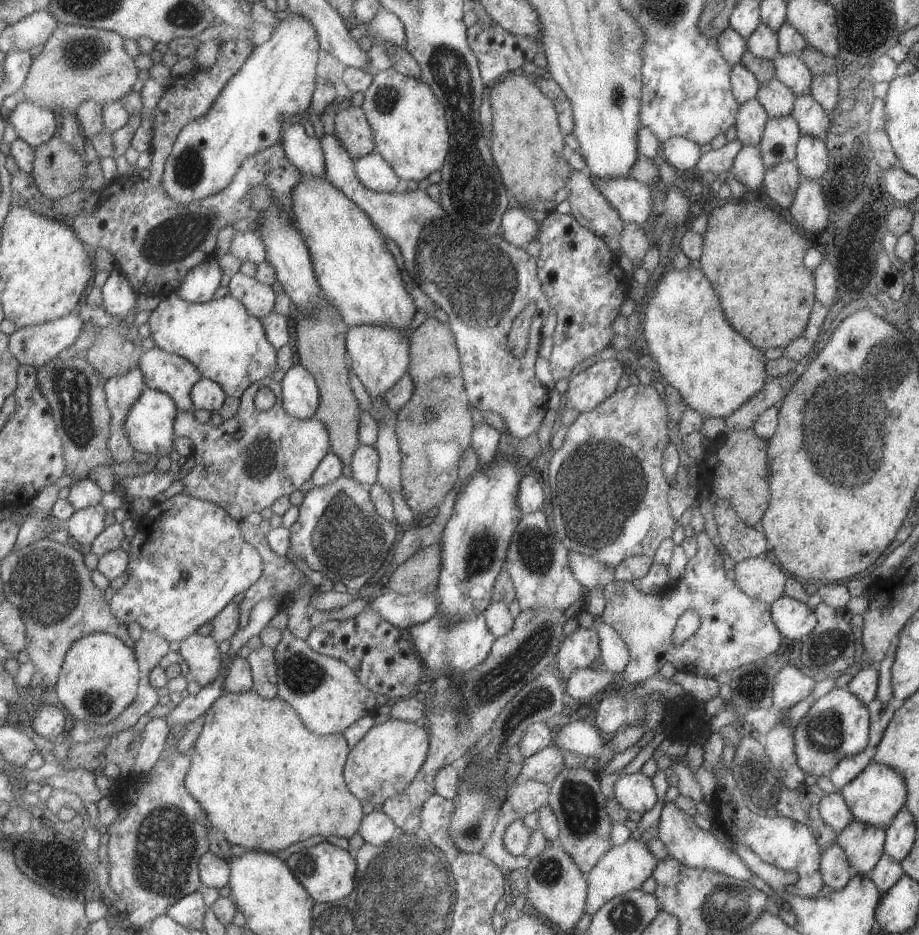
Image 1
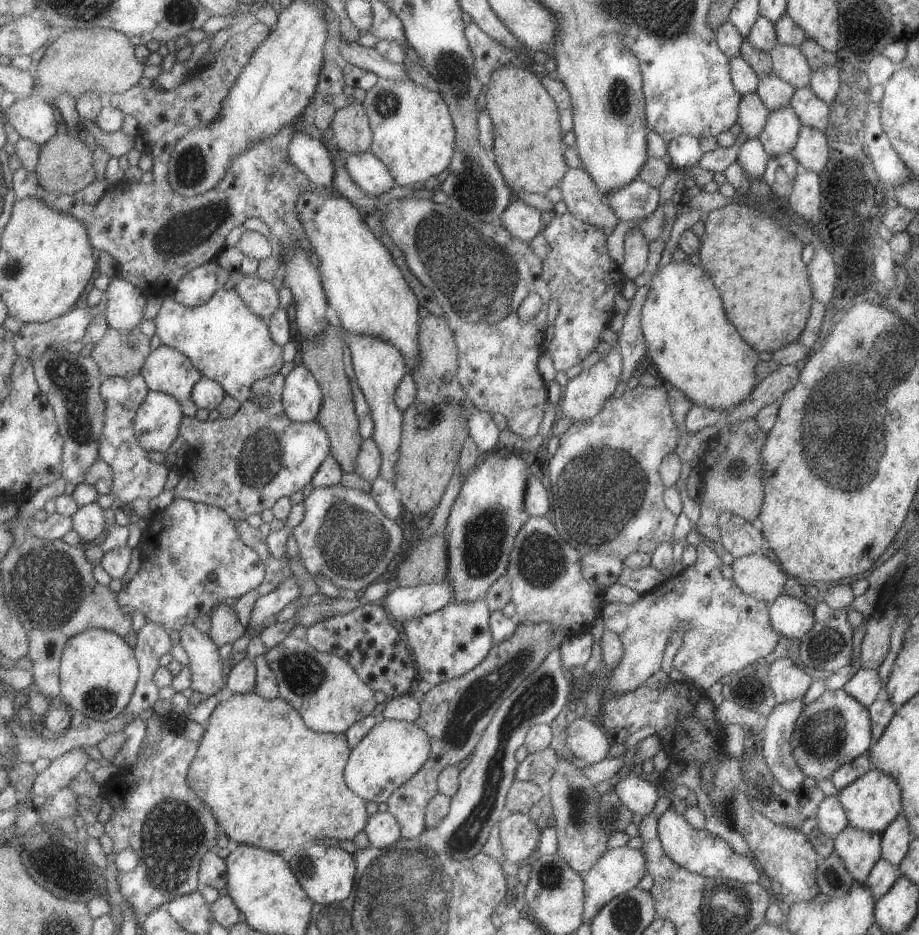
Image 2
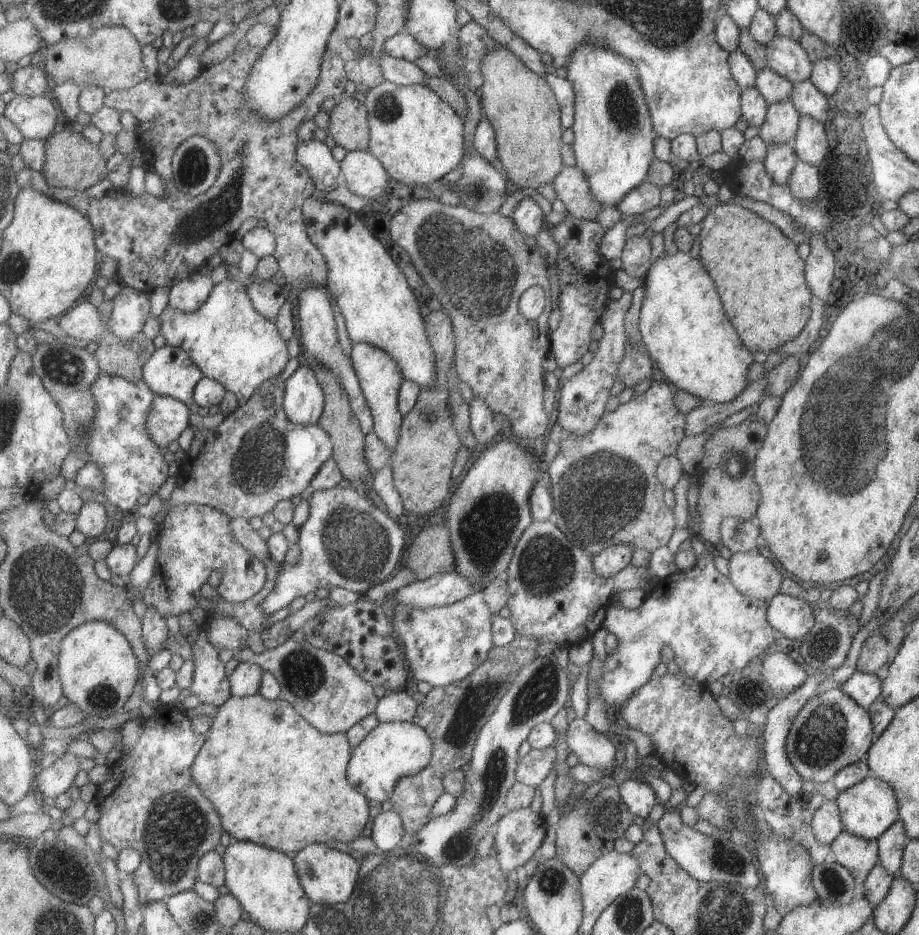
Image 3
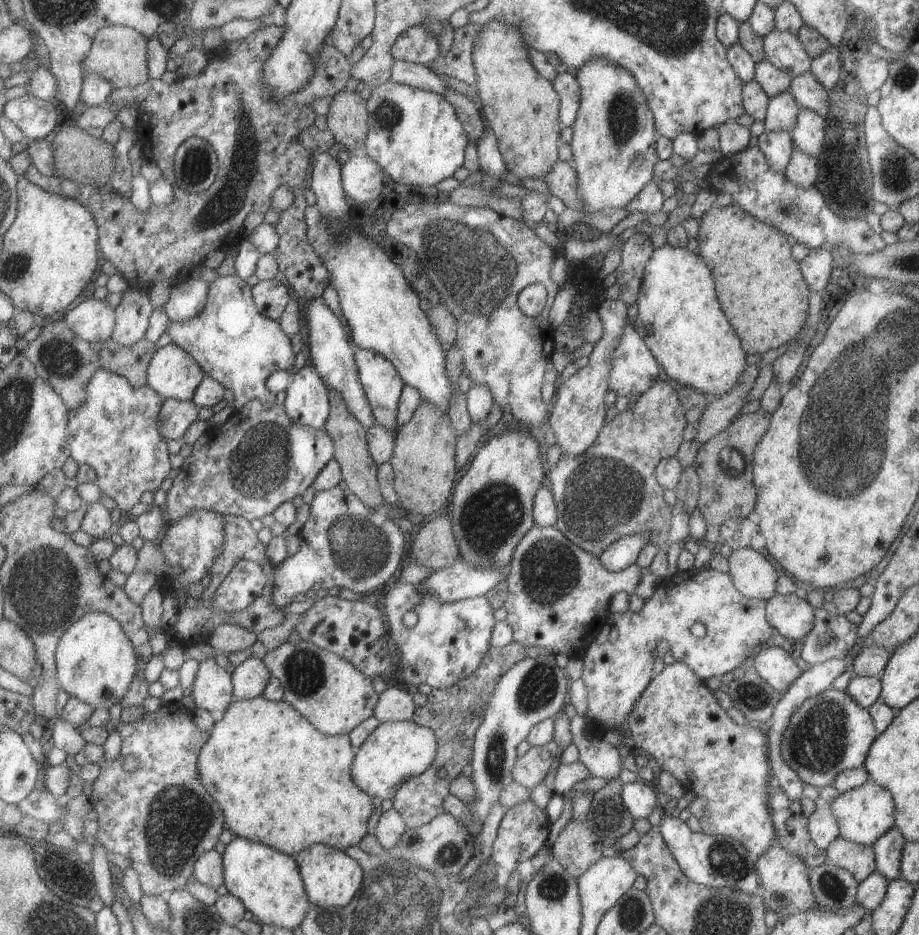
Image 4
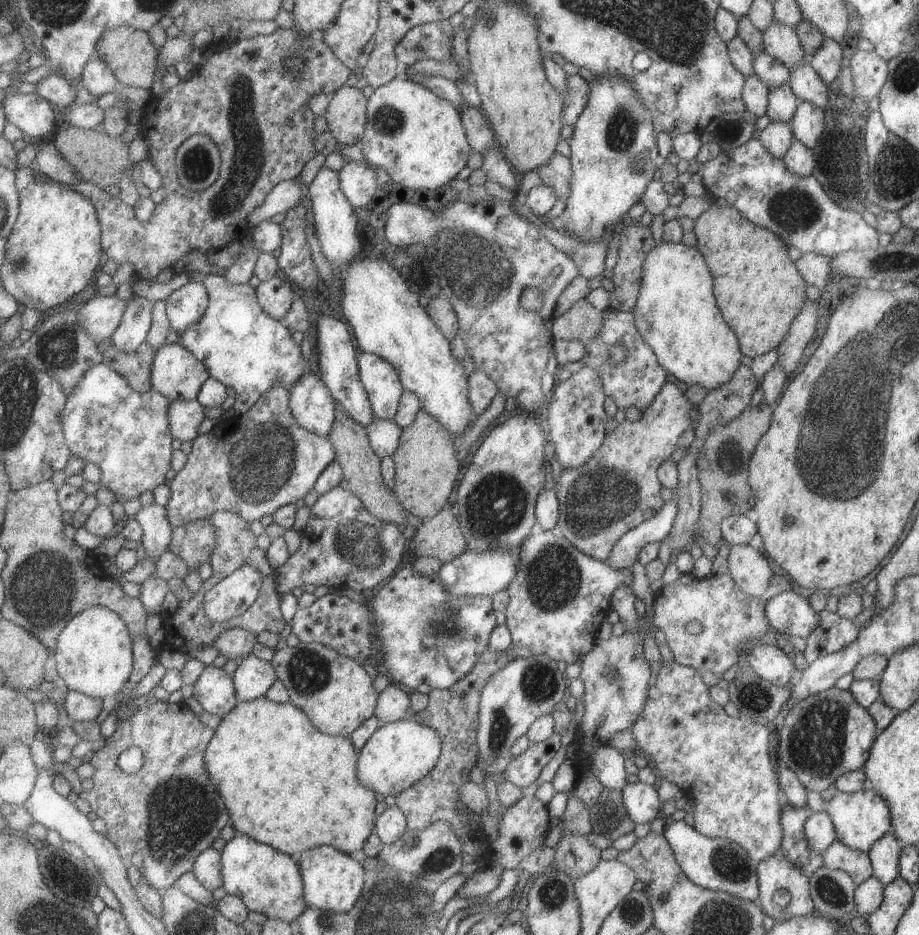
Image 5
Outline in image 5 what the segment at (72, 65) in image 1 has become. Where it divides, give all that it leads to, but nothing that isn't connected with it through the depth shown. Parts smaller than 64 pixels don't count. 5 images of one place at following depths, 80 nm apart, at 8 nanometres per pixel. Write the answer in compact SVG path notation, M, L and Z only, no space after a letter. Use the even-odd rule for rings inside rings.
M121 26L103 34L98 44L99 56L107 62L107 66L119 78L120 86L136 87L150 90L158 70L160 53L153 46L149 34L145 30Z

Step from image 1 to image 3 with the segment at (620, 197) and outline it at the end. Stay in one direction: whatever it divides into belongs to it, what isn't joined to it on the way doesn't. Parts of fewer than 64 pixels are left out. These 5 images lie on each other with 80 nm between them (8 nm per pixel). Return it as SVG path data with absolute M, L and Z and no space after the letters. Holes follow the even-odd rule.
M643 181L633 190L629 190L615 206L622 218L629 215L635 216L635 214L641 215L661 204L662 195L662 190L657 186Z

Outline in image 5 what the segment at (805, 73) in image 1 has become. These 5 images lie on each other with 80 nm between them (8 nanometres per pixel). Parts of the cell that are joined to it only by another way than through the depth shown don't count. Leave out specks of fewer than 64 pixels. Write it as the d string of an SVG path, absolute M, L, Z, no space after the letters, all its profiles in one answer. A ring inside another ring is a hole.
M776 21L763 30L762 44L764 52L781 62L787 71L795 70L806 58L794 28Z

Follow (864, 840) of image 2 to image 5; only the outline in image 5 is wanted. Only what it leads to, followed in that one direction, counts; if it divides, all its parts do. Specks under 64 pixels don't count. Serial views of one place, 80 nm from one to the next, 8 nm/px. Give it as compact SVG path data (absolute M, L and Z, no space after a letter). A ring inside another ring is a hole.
M837 840L821 853L821 858L826 868L845 872L856 886L873 873L867 853L851 850Z

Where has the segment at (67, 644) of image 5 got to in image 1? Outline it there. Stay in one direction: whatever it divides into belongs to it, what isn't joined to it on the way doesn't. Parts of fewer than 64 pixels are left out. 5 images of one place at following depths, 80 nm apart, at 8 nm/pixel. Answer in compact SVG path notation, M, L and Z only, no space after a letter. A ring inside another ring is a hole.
M95 632L83 636L71 646L63 664L56 693L69 716L104 726L114 723L131 704L135 703L142 680L138 657L121 638Z

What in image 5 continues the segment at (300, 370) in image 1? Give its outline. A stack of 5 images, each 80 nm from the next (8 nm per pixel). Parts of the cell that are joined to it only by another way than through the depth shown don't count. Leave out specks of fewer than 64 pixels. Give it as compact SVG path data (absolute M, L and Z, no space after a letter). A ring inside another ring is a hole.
M311 372L289 390L291 410L299 424L320 437L329 438L338 419L338 405L322 376Z

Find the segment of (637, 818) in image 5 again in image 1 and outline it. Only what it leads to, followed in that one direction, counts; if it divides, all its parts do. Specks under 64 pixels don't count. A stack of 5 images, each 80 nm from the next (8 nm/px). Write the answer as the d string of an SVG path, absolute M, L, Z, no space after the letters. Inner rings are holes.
M641 771L627 776L622 775L617 782L614 781L613 797L627 811L635 811L640 815L645 814L657 802L651 778Z

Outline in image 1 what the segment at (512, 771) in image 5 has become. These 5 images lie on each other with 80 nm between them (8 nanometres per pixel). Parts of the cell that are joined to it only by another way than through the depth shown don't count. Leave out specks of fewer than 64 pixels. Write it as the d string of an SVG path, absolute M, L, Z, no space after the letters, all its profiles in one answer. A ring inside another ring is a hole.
M549 745L523 759L517 779L535 780L535 782L550 786L553 778L564 768L562 752L560 748Z

